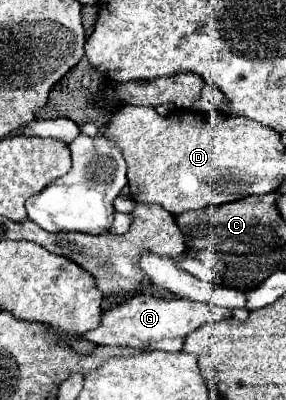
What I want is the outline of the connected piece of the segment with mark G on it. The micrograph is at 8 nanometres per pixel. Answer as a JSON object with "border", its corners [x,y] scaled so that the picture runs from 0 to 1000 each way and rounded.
{"border":[[[490,733],[476,743],[455,743],[378,778],[357,783],[350,813],[287,843],[322,853],[329,863],[392,863],[392,868],[503,868],[538,853],[559,853],[573,843],[650,843],[685,818],[727,808],[727,803],[769,803],[811,793],[804,773],[692,758],[692,753],[650,753],[650,748],[573,748],[545,738]]]}

